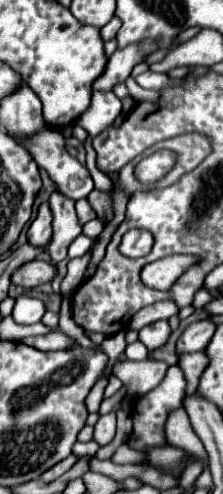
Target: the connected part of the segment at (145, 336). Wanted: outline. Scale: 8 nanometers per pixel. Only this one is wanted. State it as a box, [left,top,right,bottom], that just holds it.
[140,320,170,350]

